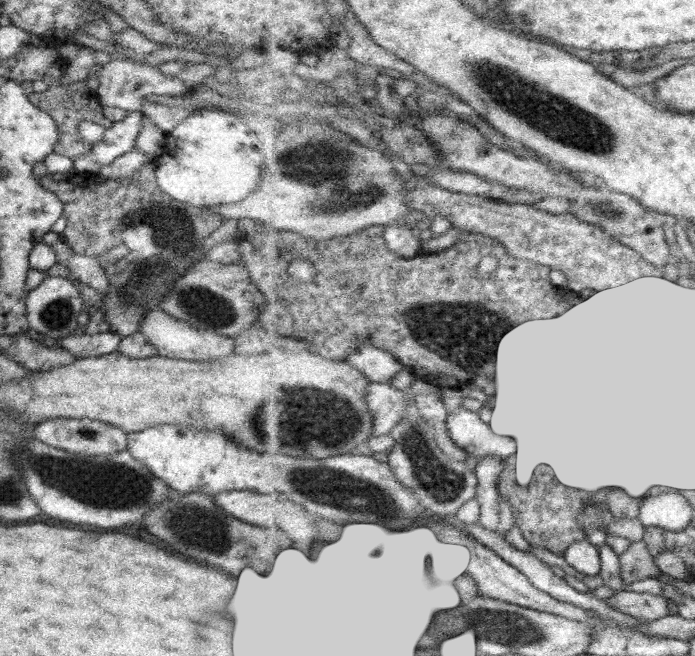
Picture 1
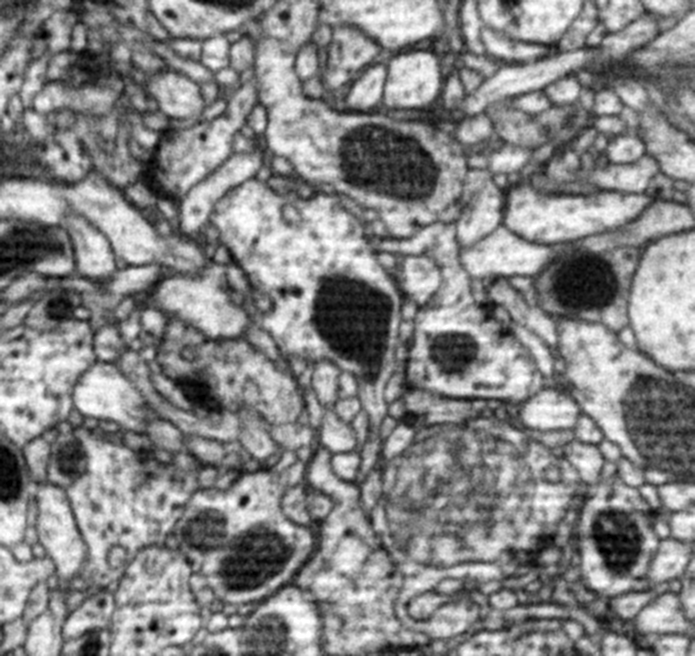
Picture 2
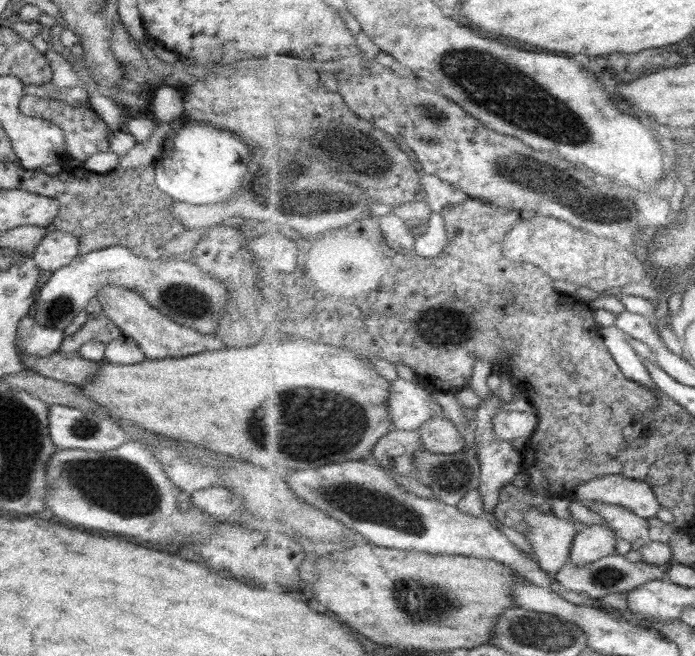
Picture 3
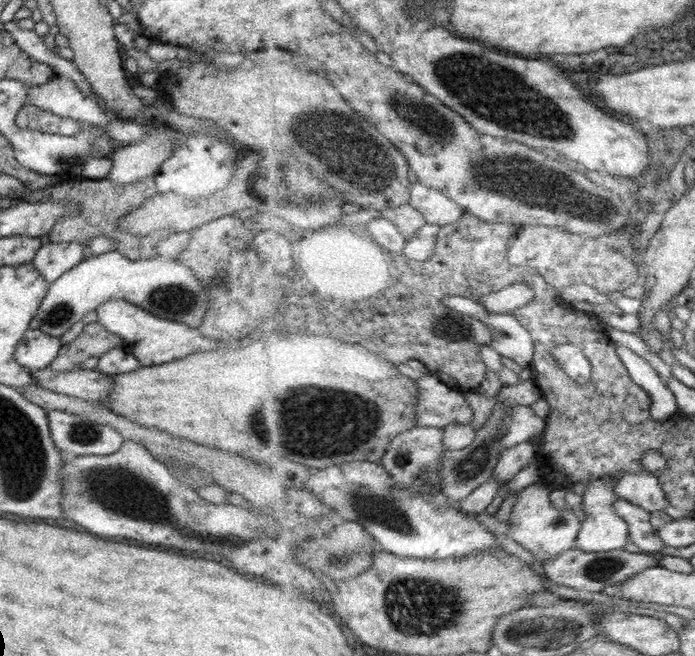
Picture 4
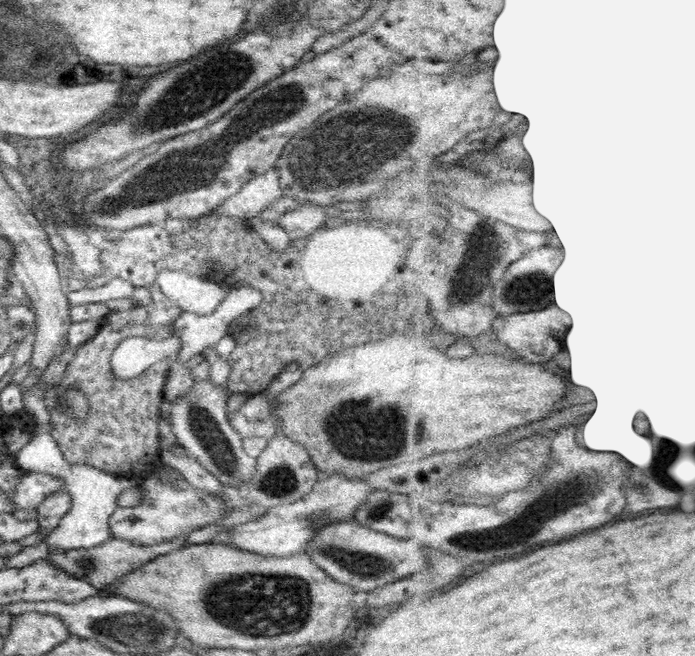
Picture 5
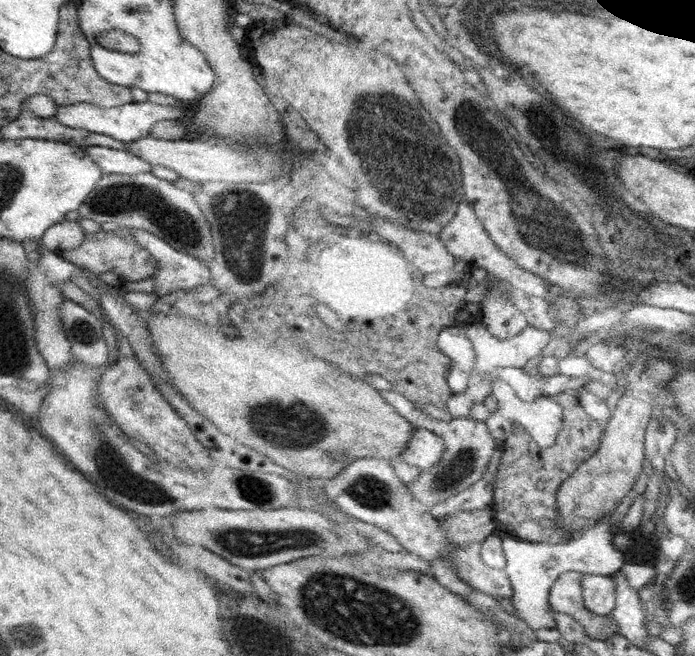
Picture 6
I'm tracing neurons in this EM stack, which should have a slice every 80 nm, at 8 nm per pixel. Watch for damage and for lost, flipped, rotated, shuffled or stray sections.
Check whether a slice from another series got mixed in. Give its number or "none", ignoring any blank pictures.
2

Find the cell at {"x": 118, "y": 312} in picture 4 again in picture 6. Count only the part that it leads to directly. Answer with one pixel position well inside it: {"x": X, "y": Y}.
{"x": 173, "y": 269}

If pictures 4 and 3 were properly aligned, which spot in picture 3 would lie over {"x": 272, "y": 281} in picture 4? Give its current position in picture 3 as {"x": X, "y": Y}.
{"x": 273, "y": 285}

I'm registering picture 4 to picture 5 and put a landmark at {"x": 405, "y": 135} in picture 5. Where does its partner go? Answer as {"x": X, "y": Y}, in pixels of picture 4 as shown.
{"x": 287, "y": 130}

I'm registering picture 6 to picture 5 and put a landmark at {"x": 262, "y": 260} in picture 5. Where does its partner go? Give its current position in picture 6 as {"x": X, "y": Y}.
{"x": 450, "y": 301}

